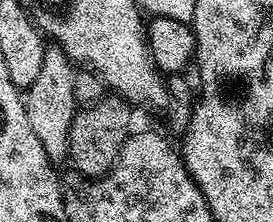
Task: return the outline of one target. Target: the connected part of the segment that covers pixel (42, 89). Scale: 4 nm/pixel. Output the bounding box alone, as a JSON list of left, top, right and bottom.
[24,45,78,165]

